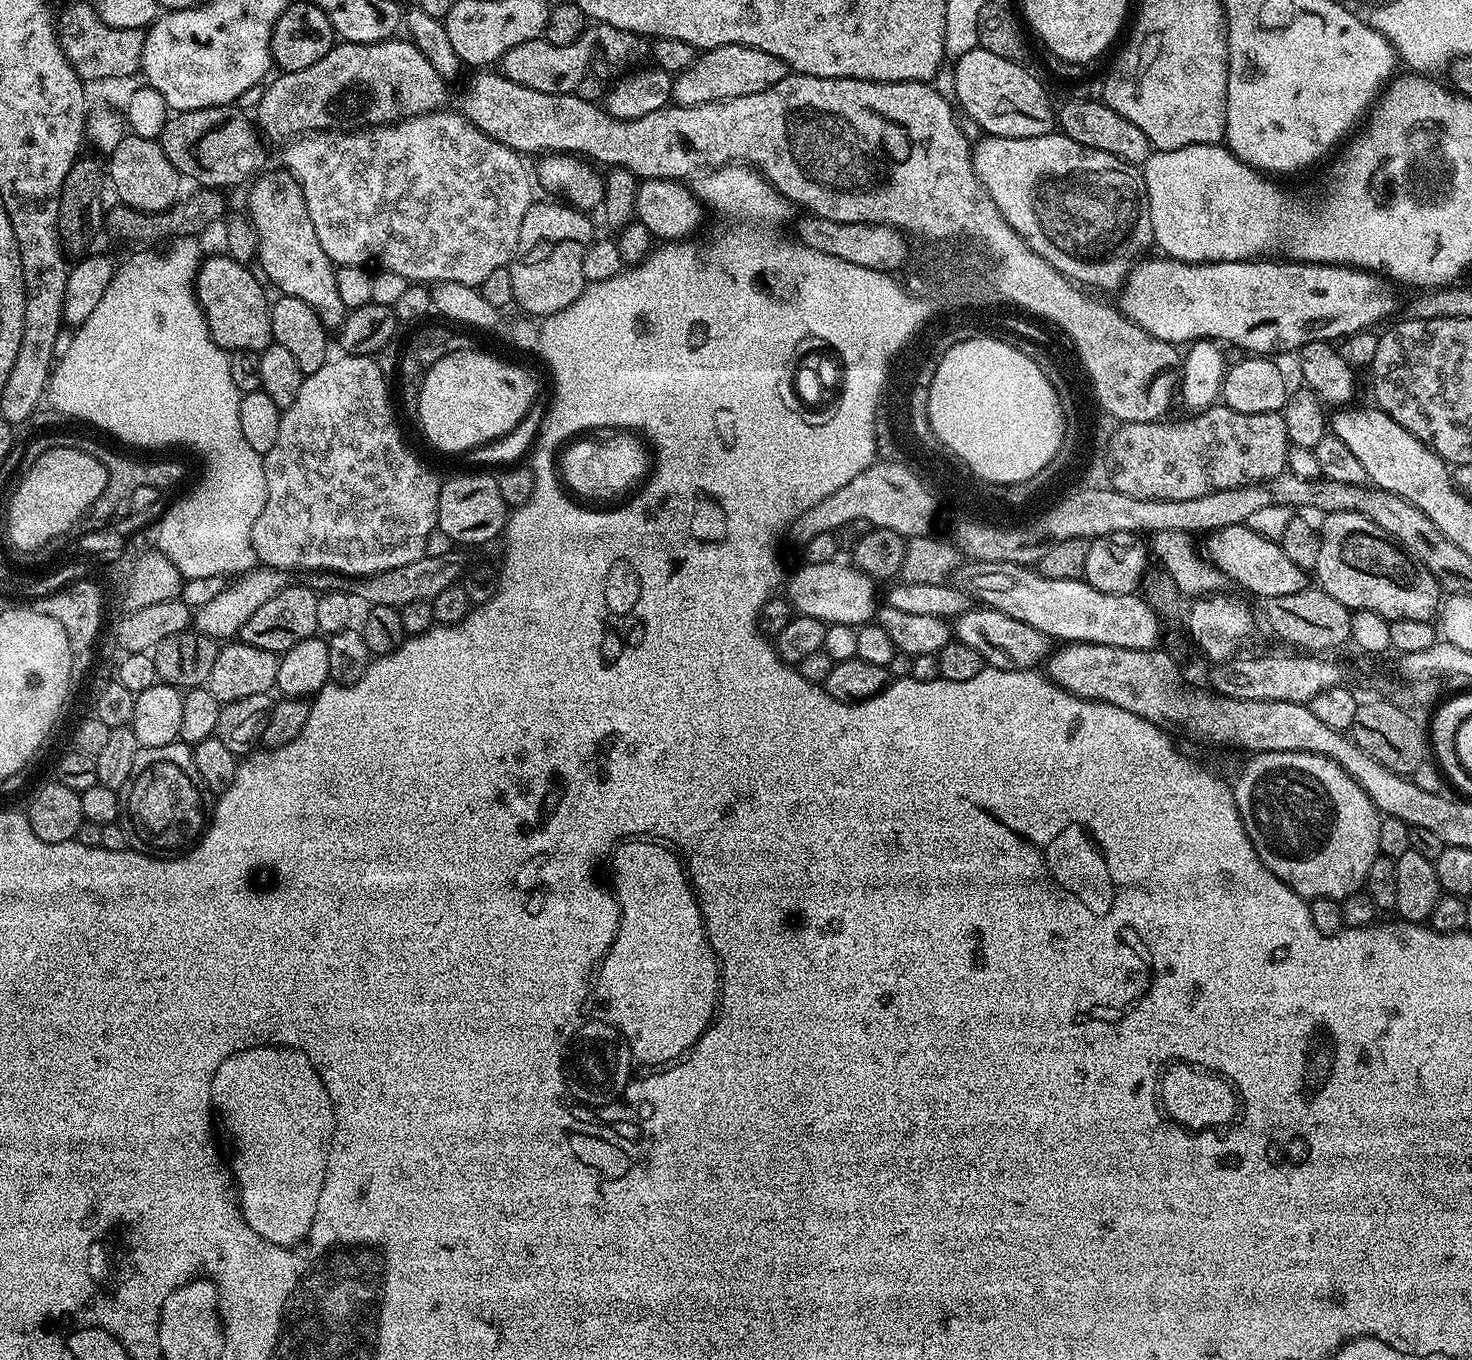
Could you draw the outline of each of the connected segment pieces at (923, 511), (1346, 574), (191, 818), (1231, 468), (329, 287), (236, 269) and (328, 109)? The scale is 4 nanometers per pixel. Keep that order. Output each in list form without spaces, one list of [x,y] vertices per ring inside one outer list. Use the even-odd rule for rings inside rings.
[[[878,467],[870,472],[864,472],[853,479],[852,484],[847,484],[843,491],[810,506],[802,514],[792,519],[790,533],[797,546],[803,546],[823,532],[836,532],[844,530],[851,520],[866,518],[874,528],[894,530],[905,538],[922,536],[927,533],[928,519],[932,515],[932,500],[925,495],[920,484],[909,476],[903,468]]]
[[[1330,512],[1323,517],[1324,525],[1319,525],[1320,549],[1318,550],[1318,566],[1314,570],[1319,587],[1324,589],[1330,598],[1342,602],[1350,610],[1374,611],[1389,622],[1394,620],[1426,620],[1431,621],[1442,607],[1442,593],[1434,574],[1426,570],[1409,556],[1393,537],[1386,534],[1370,518],[1357,512]]]
[[[183,742],[141,748],[134,758],[134,770],[124,783],[120,797],[120,818],[133,852],[183,854],[195,848],[210,823],[210,793],[198,772],[194,751]]]
[[[1217,402],[1210,408],[1203,409],[1199,413],[1197,420],[1192,420],[1189,424],[1164,424],[1165,422],[1142,422],[1141,424],[1121,423],[1120,428],[1110,440],[1110,484],[1116,491],[1122,494],[1130,494],[1139,500],[1181,500],[1182,498],[1202,498],[1204,494],[1218,492],[1220,490],[1230,490],[1231,488],[1242,488],[1248,484],[1263,484],[1272,480],[1275,476],[1285,475],[1288,466],[1288,435],[1286,434],[1286,422],[1283,415],[1278,412],[1270,414],[1242,414],[1233,408],[1227,408],[1222,402]]]
[[[265,171],[257,175],[251,181],[252,189],[248,192],[246,212],[256,228],[259,240],[259,271],[262,276],[264,271],[263,279],[269,285],[272,283],[277,293],[290,298],[302,298],[302,302],[306,302],[306,306],[318,314],[324,328],[339,330],[350,309],[344,305],[342,298],[338,298],[336,268],[326,250],[322,250],[318,234],[314,234],[314,222],[310,222],[306,198],[298,182],[288,171],[279,171]]]
[[[227,254],[212,256],[209,260],[207,257],[196,270],[194,295],[204,312],[208,332],[212,335],[213,342],[228,352],[254,350],[261,353],[273,343],[270,296],[264,293],[265,285],[252,270],[249,265],[239,264]]]
[[[407,38],[379,40],[373,44],[337,42],[332,45],[326,58],[318,58],[314,66],[306,66],[306,70],[297,72],[285,72],[277,77],[272,85],[269,83],[265,87],[262,102],[254,109],[254,120],[259,131],[264,131],[272,140],[287,141],[301,134],[330,132],[333,129],[364,130],[369,126],[399,124],[412,116],[424,116],[445,107],[445,77],[430,64],[426,54],[422,54],[422,50],[415,48]]]

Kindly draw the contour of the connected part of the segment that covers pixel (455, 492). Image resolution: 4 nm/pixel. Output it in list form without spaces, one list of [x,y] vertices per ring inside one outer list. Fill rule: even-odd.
[[[472,470],[469,476],[452,476],[440,485],[436,527],[453,539],[456,546],[462,544],[488,544],[496,535],[505,531],[510,509],[498,490],[496,476],[483,476],[483,471]]]

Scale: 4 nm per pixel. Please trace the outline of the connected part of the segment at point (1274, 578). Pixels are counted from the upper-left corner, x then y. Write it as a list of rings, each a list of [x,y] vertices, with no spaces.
[[[1247,524],[1226,526],[1217,532],[1207,533],[1204,548],[1212,567],[1224,575],[1225,581],[1237,584],[1259,598],[1282,598],[1282,594],[1298,594],[1298,590],[1309,587],[1309,577],[1280,549],[1277,541],[1254,534]]]

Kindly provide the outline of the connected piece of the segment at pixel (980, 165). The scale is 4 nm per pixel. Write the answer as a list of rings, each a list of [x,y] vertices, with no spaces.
[[[1059,130],[1038,138],[985,135],[983,139],[975,141],[972,165],[1009,226],[1054,270],[1077,285],[1123,289],[1141,263],[1140,255],[1154,244],[1143,171],[1114,154],[1106,154],[1106,150],[1082,146]]]

